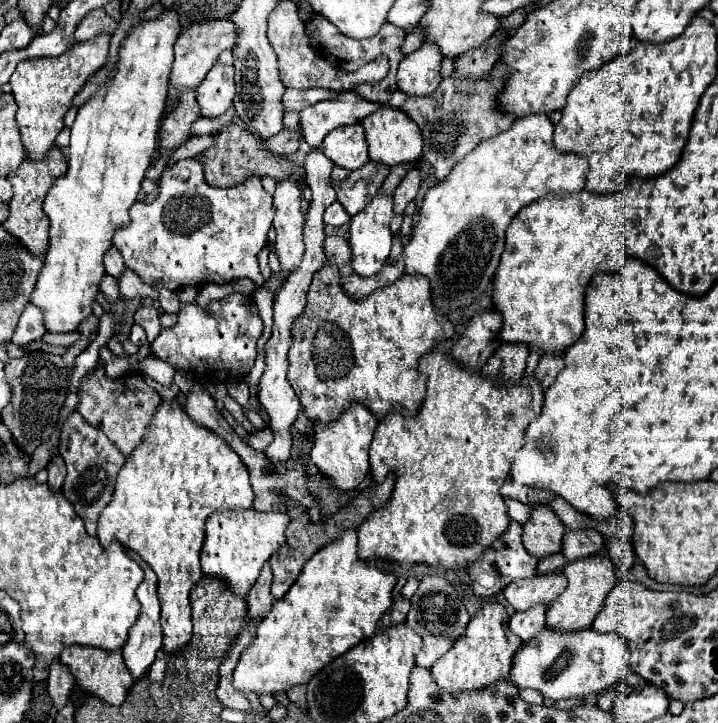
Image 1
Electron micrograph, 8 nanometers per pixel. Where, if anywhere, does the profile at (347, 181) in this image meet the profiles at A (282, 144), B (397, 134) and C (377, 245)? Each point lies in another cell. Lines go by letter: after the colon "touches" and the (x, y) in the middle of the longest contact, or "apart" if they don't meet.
A: apart
B: touches (379, 163)
C: touches (367, 205)

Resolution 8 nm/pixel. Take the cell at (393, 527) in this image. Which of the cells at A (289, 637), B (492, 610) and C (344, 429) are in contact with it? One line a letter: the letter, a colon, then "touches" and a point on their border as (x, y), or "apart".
A: touches (356, 550)
B: apart
C: touches (370, 446)

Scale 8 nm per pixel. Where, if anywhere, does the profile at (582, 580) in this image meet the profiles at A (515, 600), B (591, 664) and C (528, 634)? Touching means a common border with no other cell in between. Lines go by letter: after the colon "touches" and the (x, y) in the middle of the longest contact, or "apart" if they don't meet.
A: touches (563, 589)
B: touches (566, 631)
C: touches (545, 617)

